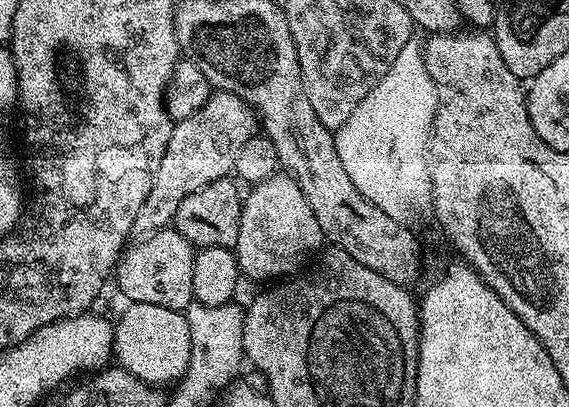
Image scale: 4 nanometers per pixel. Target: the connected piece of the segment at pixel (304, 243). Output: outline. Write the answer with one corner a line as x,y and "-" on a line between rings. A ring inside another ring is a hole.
282,172
255,185
249,192
243,201
240,232
234,247
241,275
262,282
280,280
297,273
324,242
312,206
309,206
294,178

